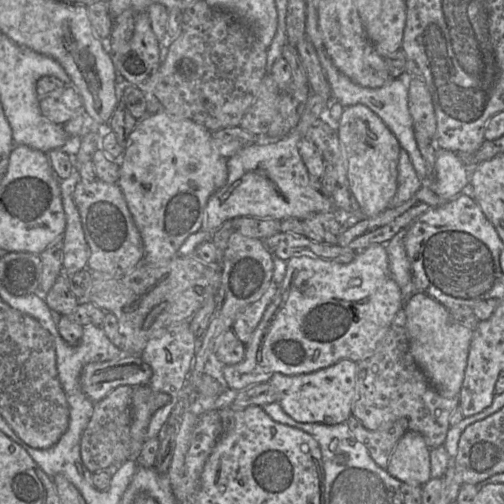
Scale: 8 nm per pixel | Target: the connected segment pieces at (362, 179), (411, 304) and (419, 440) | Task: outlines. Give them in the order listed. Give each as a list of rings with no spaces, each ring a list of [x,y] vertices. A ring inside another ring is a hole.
[[[362,104],[343,108],[336,132],[346,158],[348,188],[363,216],[375,217],[389,208],[397,191],[400,144],[379,116]]]
[[[415,291],[404,304],[406,313],[406,327],[410,345],[410,352],[417,366],[425,375],[431,386],[443,397],[458,397],[467,366],[470,343],[473,330],[466,328],[453,320],[450,311],[441,303],[422,291]]]
[[[408,429],[392,452],[386,470],[402,483],[423,486],[431,478],[430,450],[420,433]]]

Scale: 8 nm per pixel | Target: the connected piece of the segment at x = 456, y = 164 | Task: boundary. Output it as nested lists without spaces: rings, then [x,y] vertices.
[[[436,150],[436,169],[429,182],[431,190],[443,201],[448,201],[462,193],[470,180],[472,168],[468,168],[458,155],[449,150]]]

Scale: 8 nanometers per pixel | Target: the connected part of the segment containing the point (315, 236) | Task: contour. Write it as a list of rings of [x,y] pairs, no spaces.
[[[334,212],[316,213],[302,220],[305,237],[326,245],[337,245],[342,225],[335,219]]]

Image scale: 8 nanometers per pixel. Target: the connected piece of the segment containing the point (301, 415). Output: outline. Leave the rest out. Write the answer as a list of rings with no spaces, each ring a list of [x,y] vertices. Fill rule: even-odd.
[[[343,359],[329,367],[310,373],[290,376],[275,373],[268,382],[277,392],[277,402],[295,421],[336,425],[346,423],[352,415],[356,378],[357,363]]]

